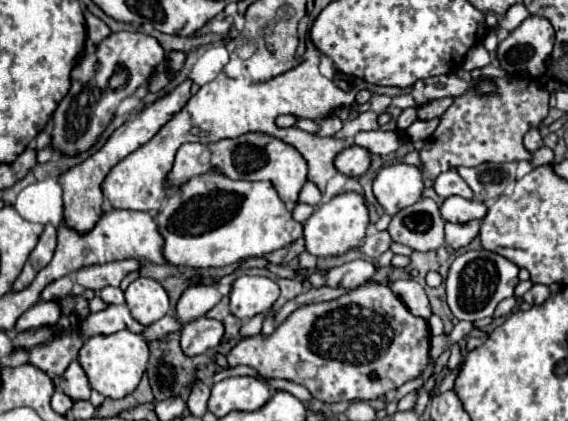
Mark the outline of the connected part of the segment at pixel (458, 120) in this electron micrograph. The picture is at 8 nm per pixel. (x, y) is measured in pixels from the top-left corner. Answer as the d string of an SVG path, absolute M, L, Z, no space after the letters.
M495 78L499 92L493 96L475 96L467 92L453 100L441 116L437 130L419 150L421 172L425 178L435 180L441 172L459 166L479 166L485 162L515 162L531 160L523 148L523 136L541 124L549 112L549 92L535 78Z

